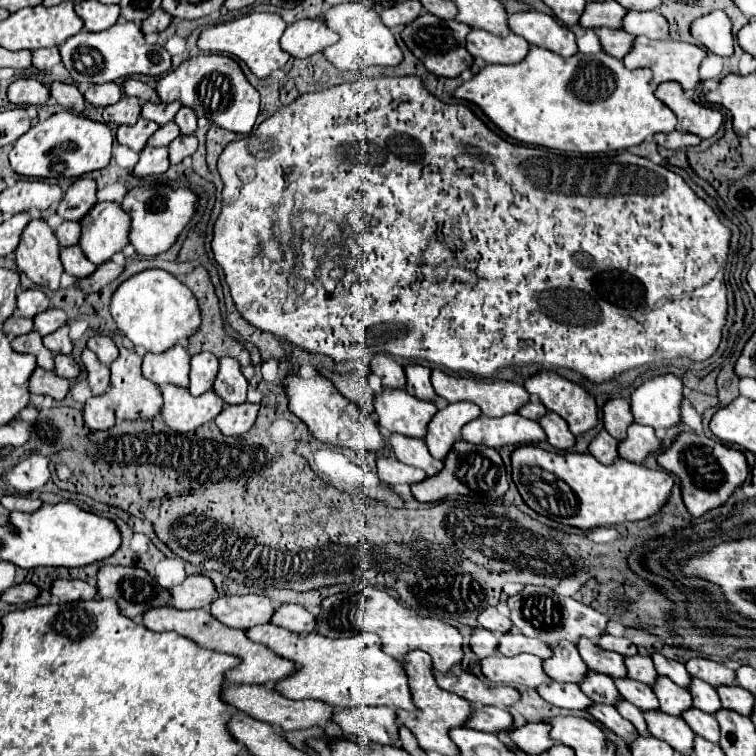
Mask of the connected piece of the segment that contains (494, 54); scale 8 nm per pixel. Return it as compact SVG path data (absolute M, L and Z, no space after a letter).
M472 30L468 34L466 48L474 58L482 58L486 64L516 64L526 58L530 44L518 34L502 38L486 30Z

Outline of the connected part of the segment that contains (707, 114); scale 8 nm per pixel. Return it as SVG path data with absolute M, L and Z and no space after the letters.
M666 82L656 88L656 98L660 98L678 118L678 132L690 132L700 138L712 138L722 126L722 114L716 108L700 106L688 98L680 84Z

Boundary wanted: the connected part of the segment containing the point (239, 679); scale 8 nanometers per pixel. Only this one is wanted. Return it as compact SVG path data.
M168 606L164 610L148 610L148 614L144 614L142 622L144 622L144 626L148 630L154 630L154 632L168 632L168 630L172 630L172 632L178 632L180 636L184 636L184 638L194 640L202 648L242 658L242 664L226 674L226 682L228 684L270 684L270 682L280 682L284 678L290 678L296 672L296 664L292 660L284 660L282 656L278 656L272 650L268 650L264 644L252 642L246 636L244 630L236 630L236 628L224 626L222 622L218 622L206 610L178 610L178 608L170 608Z

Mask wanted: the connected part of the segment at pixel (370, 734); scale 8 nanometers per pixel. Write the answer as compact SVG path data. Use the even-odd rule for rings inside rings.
M358 706L352 710L336 710L334 722L344 734L360 736L374 744L396 744L398 742L398 720L390 706Z

